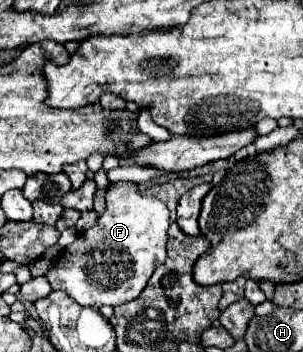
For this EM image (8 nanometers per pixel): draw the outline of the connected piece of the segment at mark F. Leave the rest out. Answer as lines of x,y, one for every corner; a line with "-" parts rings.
115,182
109,186
105,202
107,210
97,224
81,232
47,272
53,290
63,290
75,302
91,308
121,306
135,300
153,270
167,258
169,208
161,200
141,194
133,182

